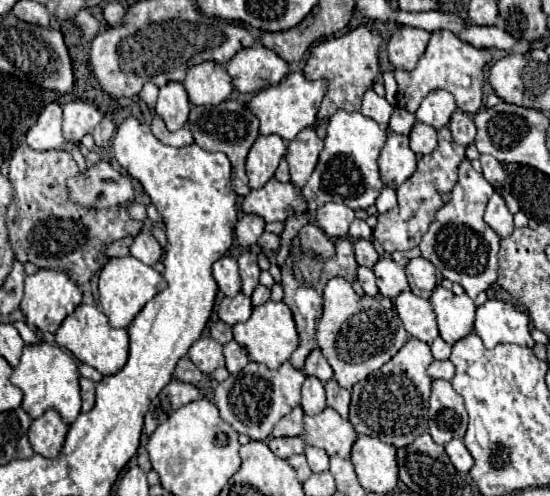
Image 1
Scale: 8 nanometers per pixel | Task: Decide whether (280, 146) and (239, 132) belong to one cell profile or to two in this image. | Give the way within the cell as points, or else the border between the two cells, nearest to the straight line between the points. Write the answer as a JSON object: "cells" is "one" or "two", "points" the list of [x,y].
{"cells":"two","points":[[251,189],[248,185],[245,164],[252,145],[254,145],[260,135]]}

